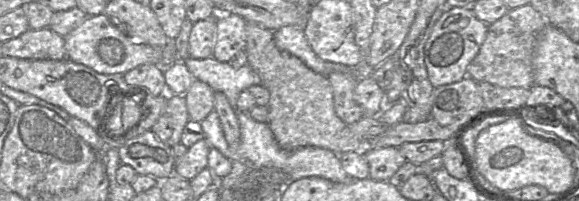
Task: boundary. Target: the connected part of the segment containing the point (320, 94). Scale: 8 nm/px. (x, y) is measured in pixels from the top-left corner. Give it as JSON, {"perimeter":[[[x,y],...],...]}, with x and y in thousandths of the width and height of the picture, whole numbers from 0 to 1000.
{"perimeter":[[[427,109],[423,254],[428,323],[451,388],[451,423],[465,453],[461,617],[487,741],[542,726],[580,766],[611,751],[629,771],[644,741],[639,697],[648,682],[618,677],[582,577],[566,378],[541,353],[511,279],[484,249],[473,204],[473,154]]]}

